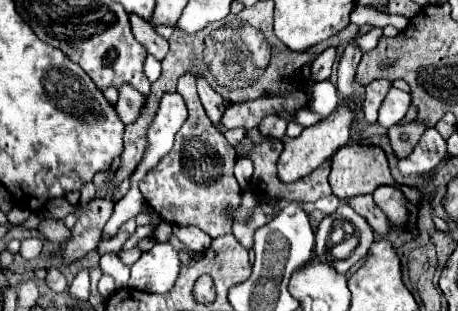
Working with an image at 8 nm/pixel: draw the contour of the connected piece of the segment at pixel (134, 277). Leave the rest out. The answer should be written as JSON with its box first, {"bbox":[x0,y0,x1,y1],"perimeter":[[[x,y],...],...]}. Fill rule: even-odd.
{"bbox":[128,242,180,294],"perimeter":[[[170,242],[156,244],[152,250],[144,252],[142,258],[130,266],[128,288],[166,294],[178,276],[180,260],[178,252]]]}

